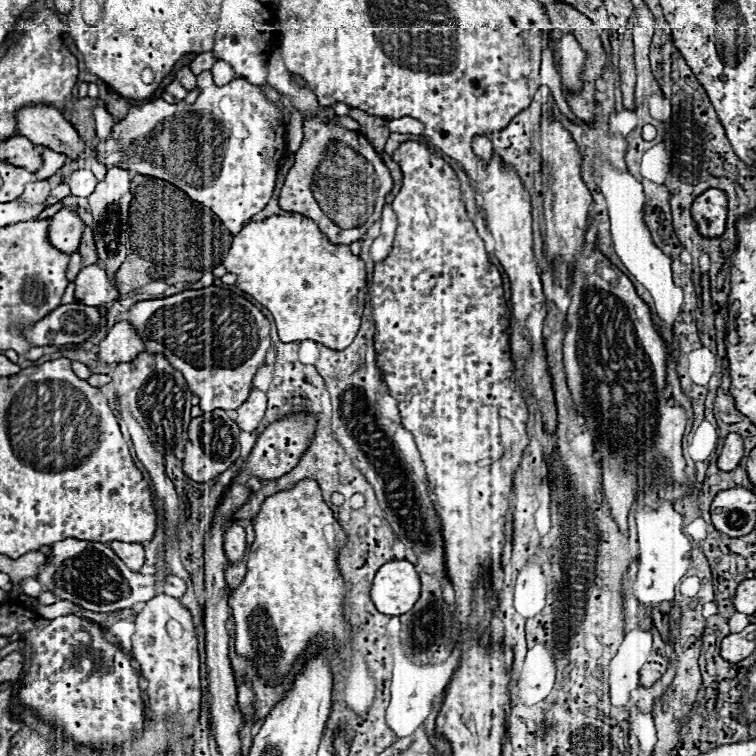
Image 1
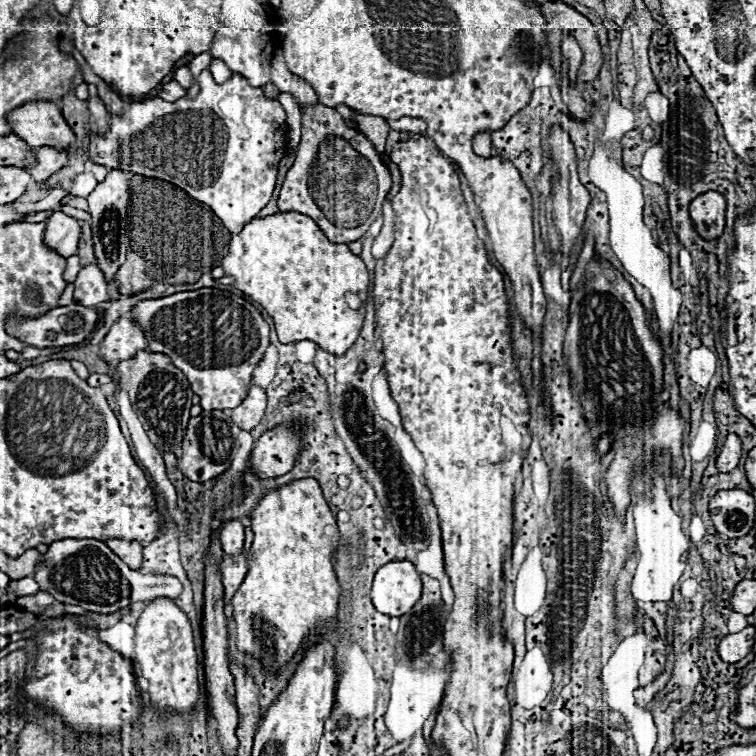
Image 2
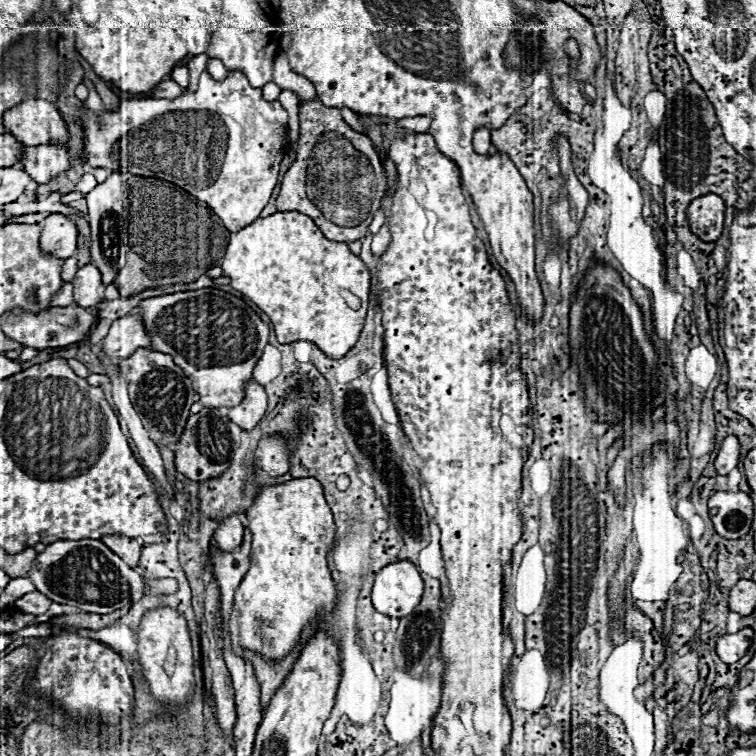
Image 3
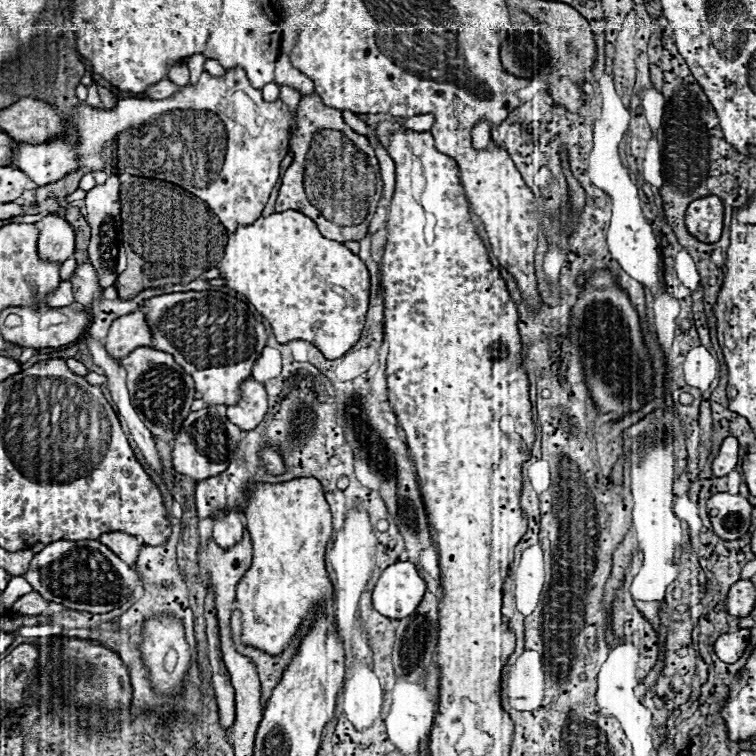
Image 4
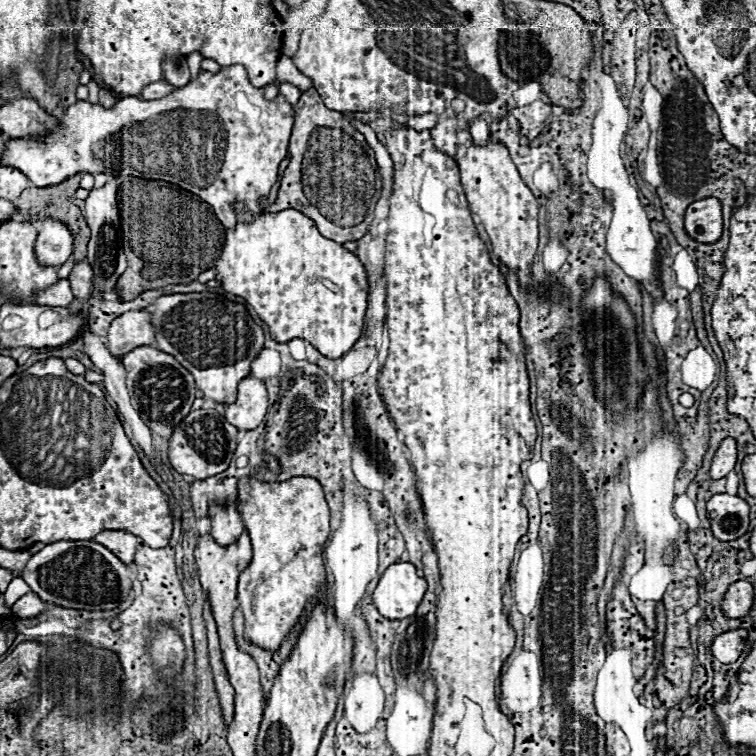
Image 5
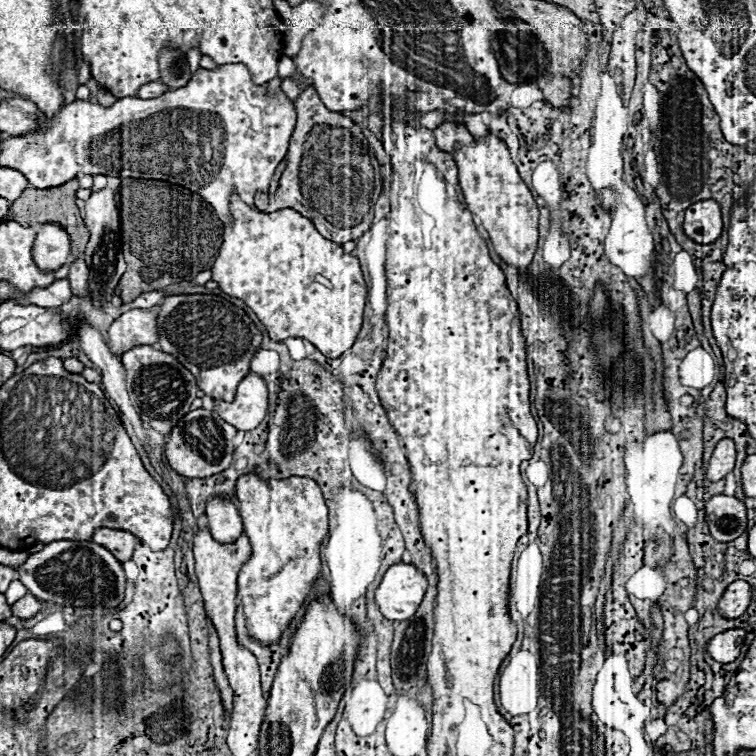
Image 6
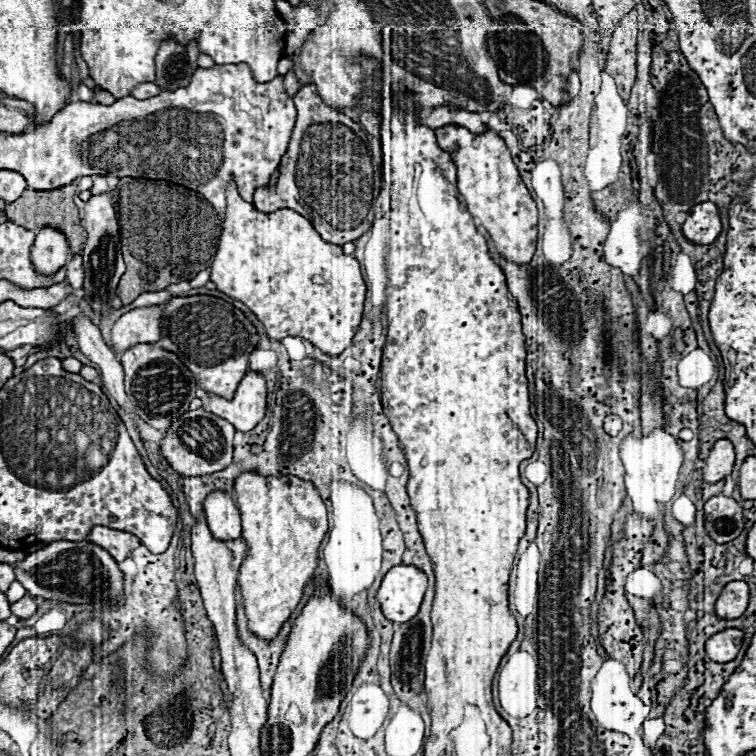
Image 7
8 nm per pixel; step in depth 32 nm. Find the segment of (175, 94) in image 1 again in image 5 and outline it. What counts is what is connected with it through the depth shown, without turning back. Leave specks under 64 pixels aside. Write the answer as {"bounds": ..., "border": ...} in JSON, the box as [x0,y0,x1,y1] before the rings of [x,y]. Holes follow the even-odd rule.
{"bounds":[140,80,176,100],"border":[[[160,80],[160,82],[152,82],[152,84],[144,86],[142,92],[140,92],[140,98],[144,98],[144,100],[156,100],[156,98],[160,98],[160,96],[166,96],[166,94],[172,92],[172,90],[176,90],[176,88],[172,88],[172,86],[166,84],[164,80]]]}

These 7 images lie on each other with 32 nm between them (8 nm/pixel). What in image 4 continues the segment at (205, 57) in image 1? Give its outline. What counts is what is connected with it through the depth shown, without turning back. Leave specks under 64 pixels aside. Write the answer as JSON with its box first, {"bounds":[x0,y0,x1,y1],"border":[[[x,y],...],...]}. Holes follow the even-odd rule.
{"bounds":[188,54,204,84],"border":[[[192,54],[188,58],[188,68],[190,68],[190,82],[189,84],[194,84],[200,76],[200,72],[204,72],[204,56],[202,54]]]}

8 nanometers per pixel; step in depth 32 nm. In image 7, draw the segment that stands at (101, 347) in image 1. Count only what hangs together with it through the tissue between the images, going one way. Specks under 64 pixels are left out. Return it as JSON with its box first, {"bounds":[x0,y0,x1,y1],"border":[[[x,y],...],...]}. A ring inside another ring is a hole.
{"bounds":[112,306,164,350],"border":[[[164,306],[134,308],[126,312],[112,328],[114,350],[128,350],[132,344],[154,344],[162,336],[160,320]]]}

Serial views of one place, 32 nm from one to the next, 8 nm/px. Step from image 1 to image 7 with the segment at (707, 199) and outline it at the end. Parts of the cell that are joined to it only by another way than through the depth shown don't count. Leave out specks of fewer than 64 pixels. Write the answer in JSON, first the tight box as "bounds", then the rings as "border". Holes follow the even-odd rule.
{"bounds":[682,204,722,246],"border":[[[696,204],[688,210],[688,218],[682,224],[682,234],[700,246],[712,244],[720,236],[722,224],[718,208],[714,204]]]}

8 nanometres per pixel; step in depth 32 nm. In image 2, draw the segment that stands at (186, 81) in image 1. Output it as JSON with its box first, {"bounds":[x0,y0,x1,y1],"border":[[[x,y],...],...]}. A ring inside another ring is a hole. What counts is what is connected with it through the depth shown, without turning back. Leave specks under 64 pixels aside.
{"bounds":[174,66,192,88],"border":[[[182,66],[182,68],[176,68],[176,70],[174,70],[174,80],[176,80],[182,88],[190,88],[190,84],[192,84],[192,74],[190,74],[190,70],[188,70],[186,66]]]}

